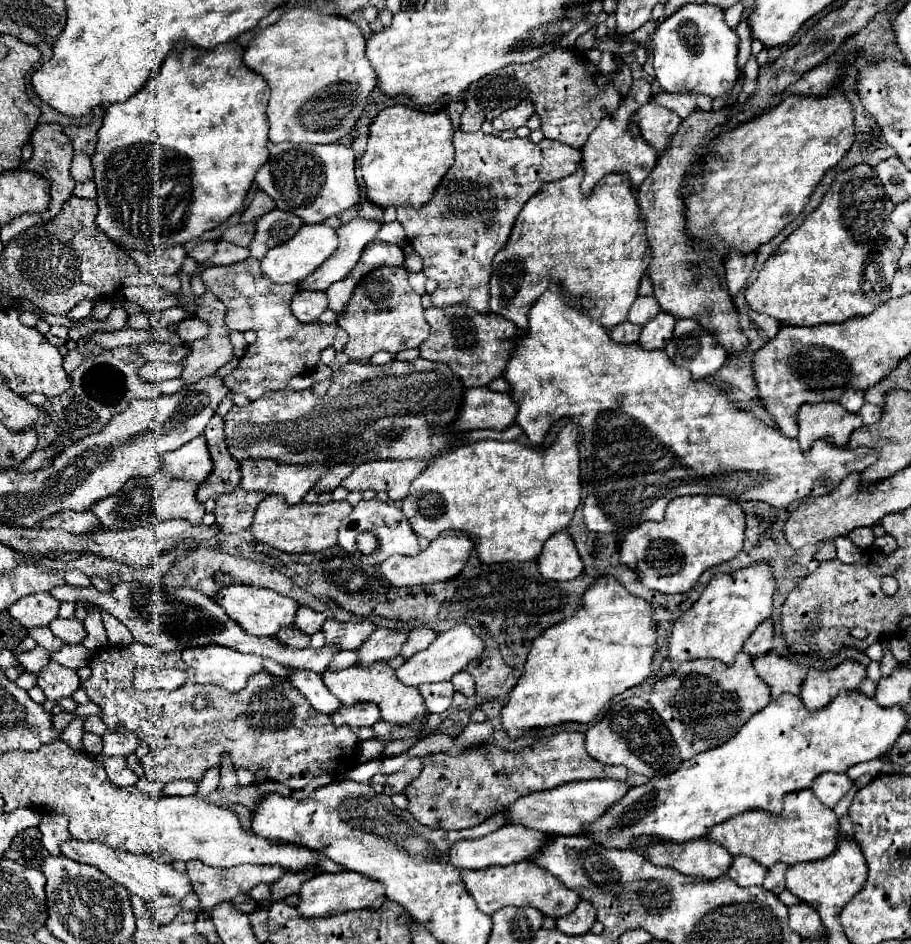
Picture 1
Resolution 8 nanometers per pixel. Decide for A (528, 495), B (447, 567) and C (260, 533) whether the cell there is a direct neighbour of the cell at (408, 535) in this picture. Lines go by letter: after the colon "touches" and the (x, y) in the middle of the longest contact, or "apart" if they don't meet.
A: touches (409, 522)
B: touches (398, 554)
C: touches (340, 524)

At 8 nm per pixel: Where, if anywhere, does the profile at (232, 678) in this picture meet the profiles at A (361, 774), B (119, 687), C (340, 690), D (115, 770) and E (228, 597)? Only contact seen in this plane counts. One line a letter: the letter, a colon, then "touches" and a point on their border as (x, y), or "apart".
A: apart
B: touches (192, 670)
C: apart
D: apart
E: apart

